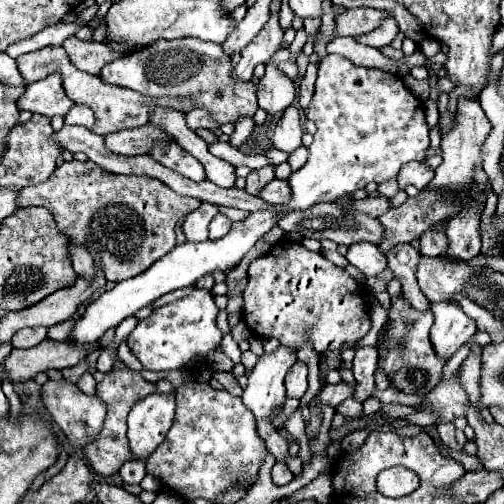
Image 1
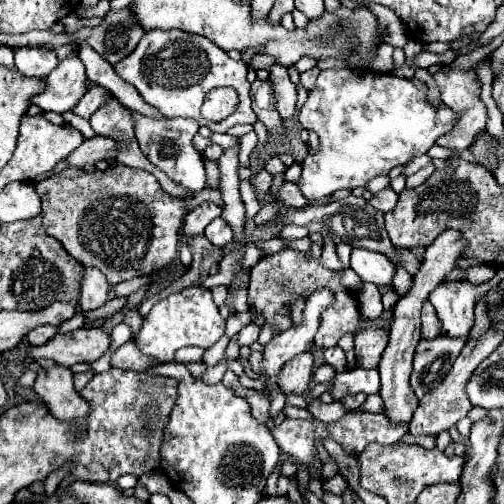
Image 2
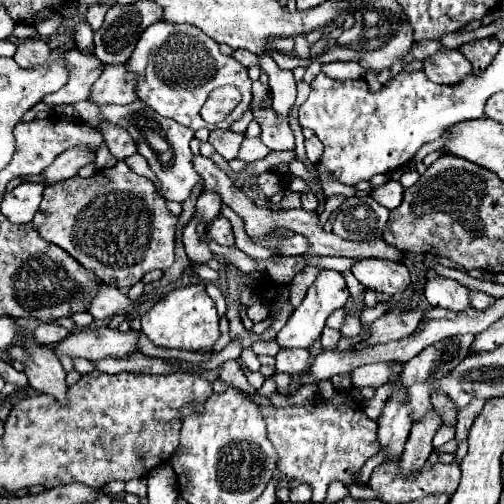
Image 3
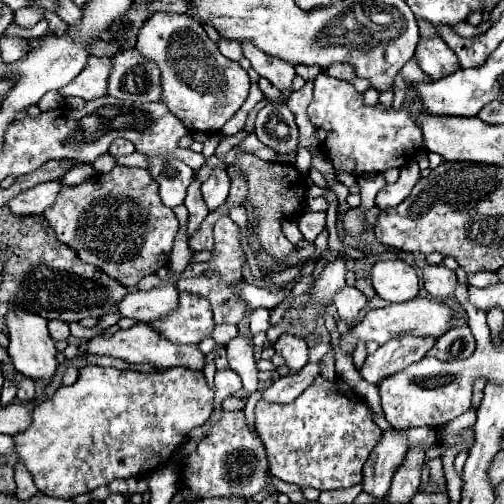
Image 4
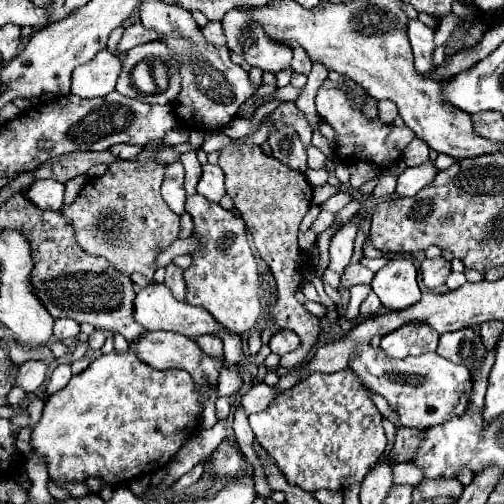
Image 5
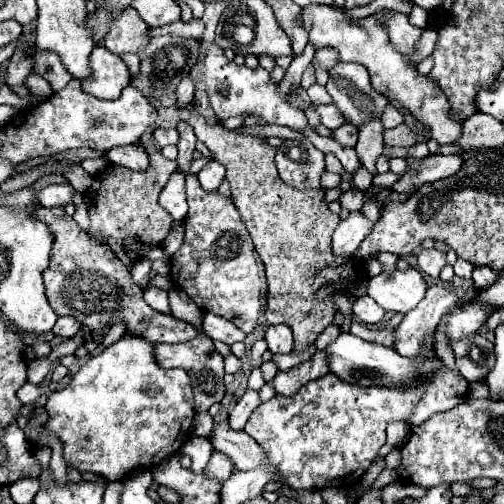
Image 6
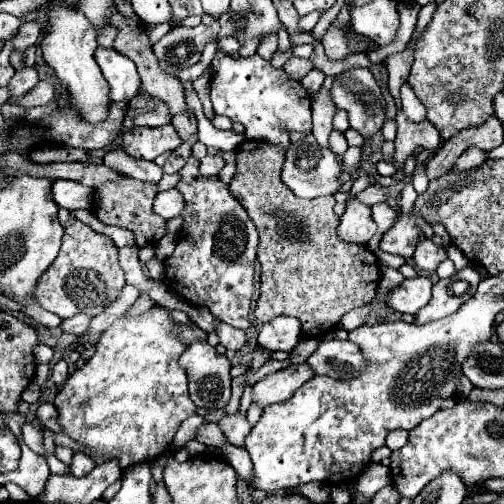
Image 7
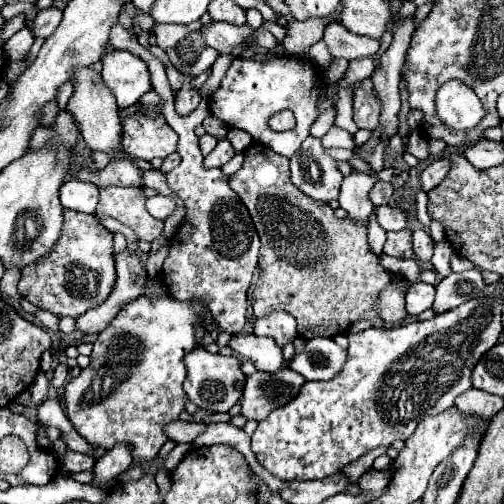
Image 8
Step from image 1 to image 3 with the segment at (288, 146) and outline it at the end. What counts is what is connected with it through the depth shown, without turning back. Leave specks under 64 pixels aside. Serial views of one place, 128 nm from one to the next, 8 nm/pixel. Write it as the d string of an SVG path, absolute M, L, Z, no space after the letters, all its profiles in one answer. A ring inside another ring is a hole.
M260 56L260 68L270 78L268 86L272 90L272 110L280 116L288 116L296 100L296 80L292 72L278 68L270 56Z

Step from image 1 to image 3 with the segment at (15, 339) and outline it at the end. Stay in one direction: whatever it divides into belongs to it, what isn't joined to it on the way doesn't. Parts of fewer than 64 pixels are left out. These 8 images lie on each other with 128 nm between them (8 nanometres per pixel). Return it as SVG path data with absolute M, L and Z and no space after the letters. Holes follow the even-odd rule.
M44 322L40 324L36 330L34 330L34 340L38 344L44 344L44 346L52 346L52 344L58 344L60 340L64 340L68 336L68 330L54 324L54 322Z

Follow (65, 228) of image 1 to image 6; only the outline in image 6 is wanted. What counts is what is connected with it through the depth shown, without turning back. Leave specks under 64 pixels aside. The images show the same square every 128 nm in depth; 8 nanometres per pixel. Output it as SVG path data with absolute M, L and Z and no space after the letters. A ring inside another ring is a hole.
M153 100L152 105L158 109L158 119L141 137L141 144L150 156L150 168L144 172L130 174L128 180L128 168L112 164L100 174L100 182L98 178L94 178L92 186L84 192L90 216L90 226L86 230L88 238L98 244L106 244L106 240L112 238L132 258L146 256L146 252L142 250L146 250L148 246L160 246L174 224L172 216L160 206L158 198L160 190L168 182L168 176L176 170L176 162L162 156L155 146L152 133L157 128L176 128L180 121L179 110L176 107L164 107L158 100Z

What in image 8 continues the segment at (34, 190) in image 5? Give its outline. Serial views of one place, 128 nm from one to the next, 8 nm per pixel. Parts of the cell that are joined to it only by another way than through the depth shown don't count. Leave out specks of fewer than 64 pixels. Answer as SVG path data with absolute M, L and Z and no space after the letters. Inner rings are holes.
M68 180L60 186L60 202L64 208L94 214L98 204L98 188L88 182Z

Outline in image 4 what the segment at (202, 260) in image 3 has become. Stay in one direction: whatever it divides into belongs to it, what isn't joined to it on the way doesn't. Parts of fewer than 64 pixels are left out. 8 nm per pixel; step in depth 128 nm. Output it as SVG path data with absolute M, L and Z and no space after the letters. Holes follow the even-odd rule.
M194 178L194 182L190 184L188 188L188 196L184 200L184 206L188 208L190 216L188 216L188 230L186 230L186 236L190 238L202 224L202 220L206 218L206 214L210 212L202 200L202 194L200 194L200 180Z

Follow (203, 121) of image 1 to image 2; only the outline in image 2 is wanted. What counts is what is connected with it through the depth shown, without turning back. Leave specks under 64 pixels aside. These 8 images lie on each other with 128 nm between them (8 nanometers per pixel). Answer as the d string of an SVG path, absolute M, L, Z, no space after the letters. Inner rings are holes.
M132 112L136 116L136 138L142 154L158 166L162 172L166 172L176 184L200 192L206 186L206 170L204 170L204 160L200 152L192 146L192 138L198 132L200 124L194 118L168 118L168 120L152 120L144 118L138 112Z

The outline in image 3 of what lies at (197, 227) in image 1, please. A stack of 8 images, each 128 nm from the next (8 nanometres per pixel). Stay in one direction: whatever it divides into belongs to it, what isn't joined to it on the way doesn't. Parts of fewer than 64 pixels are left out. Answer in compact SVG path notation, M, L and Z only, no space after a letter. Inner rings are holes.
M202 192L198 202L196 202L196 214L194 216L202 224L208 224L210 220L214 220L220 214L220 206L222 206L222 200L220 200L220 196L216 196L216 192Z

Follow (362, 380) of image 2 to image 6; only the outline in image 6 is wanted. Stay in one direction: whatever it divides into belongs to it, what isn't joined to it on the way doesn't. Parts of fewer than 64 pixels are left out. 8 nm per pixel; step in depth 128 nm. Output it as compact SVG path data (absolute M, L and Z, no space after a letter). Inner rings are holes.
M456 276L452 282L442 282L442 280L438 280L434 286L430 286L430 288L426 290L426 296L422 298L422 302L420 302L414 310L410 310L410 312L404 316L404 320L396 326L392 348L394 348L400 356L418 356L418 354L422 352L422 348L424 348L424 338L434 334L434 330L436 330L436 326L438 326L442 314L464 294L464 288L470 288L470 286L472 286L472 280L464 280L464 278L458 278L458 276Z

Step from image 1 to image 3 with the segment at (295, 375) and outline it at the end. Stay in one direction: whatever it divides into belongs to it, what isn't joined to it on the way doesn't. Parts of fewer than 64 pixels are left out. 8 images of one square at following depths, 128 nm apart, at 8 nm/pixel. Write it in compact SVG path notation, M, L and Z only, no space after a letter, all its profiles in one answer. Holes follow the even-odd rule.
M288 350L288 352L278 352L276 356L276 372L286 372L286 374L302 374L308 372L310 368L310 352L308 350Z

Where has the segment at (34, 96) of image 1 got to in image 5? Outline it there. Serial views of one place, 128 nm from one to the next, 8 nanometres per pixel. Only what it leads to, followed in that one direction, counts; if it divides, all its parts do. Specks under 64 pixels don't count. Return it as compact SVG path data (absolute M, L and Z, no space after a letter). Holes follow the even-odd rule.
M102 50L88 64L72 72L72 94L80 98L98 98L110 94L120 76L120 68L120 60L112 52Z

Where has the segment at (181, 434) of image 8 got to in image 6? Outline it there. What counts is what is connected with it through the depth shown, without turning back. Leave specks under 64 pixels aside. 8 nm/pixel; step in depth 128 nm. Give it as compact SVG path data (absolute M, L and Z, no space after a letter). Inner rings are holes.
M220 422L212 436L210 442L214 446L214 450L226 454L236 470L254 470L258 466L268 464L268 458L264 454L264 450L256 444L254 438L250 438L246 432L236 432L228 426L228 422Z

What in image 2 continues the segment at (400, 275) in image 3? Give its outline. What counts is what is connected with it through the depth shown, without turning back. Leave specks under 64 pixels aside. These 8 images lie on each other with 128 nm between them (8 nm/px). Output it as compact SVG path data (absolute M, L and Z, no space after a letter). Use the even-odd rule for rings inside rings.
M354 248L352 258L350 258L350 266L364 282L372 282L376 286L390 286L392 284L394 266L380 252L366 250L366 248Z

